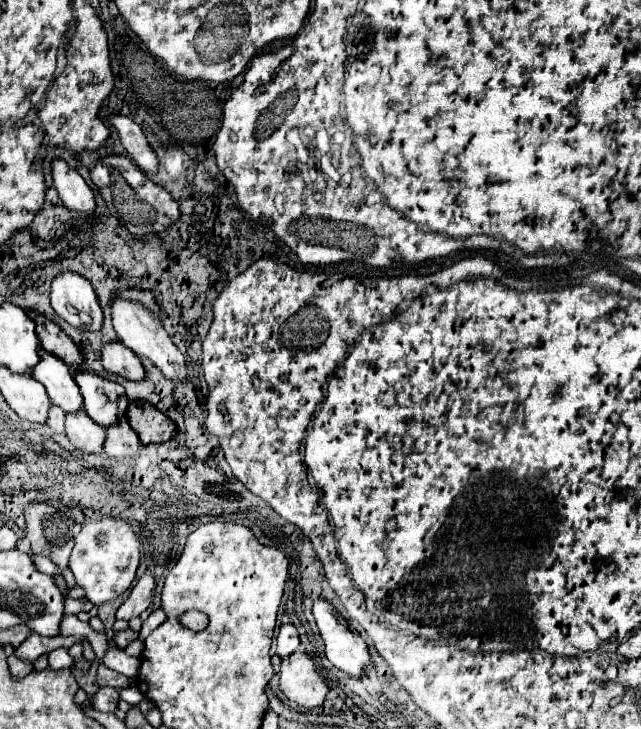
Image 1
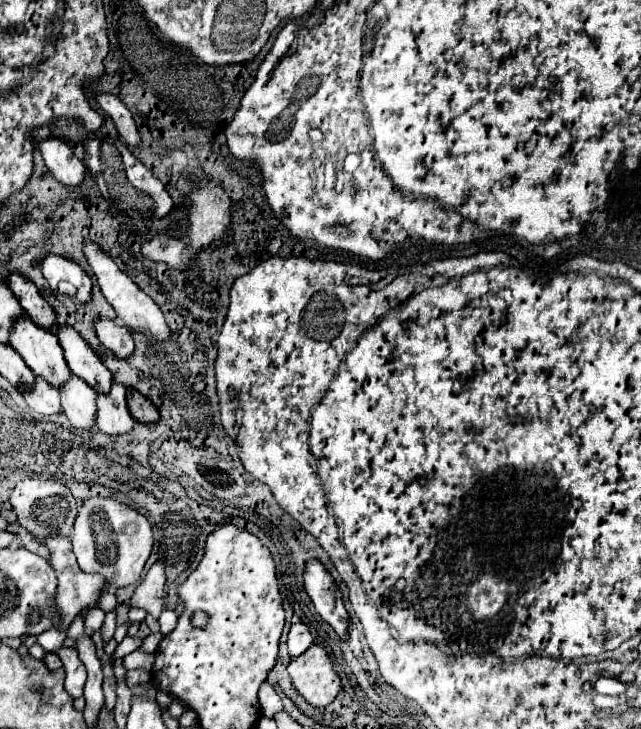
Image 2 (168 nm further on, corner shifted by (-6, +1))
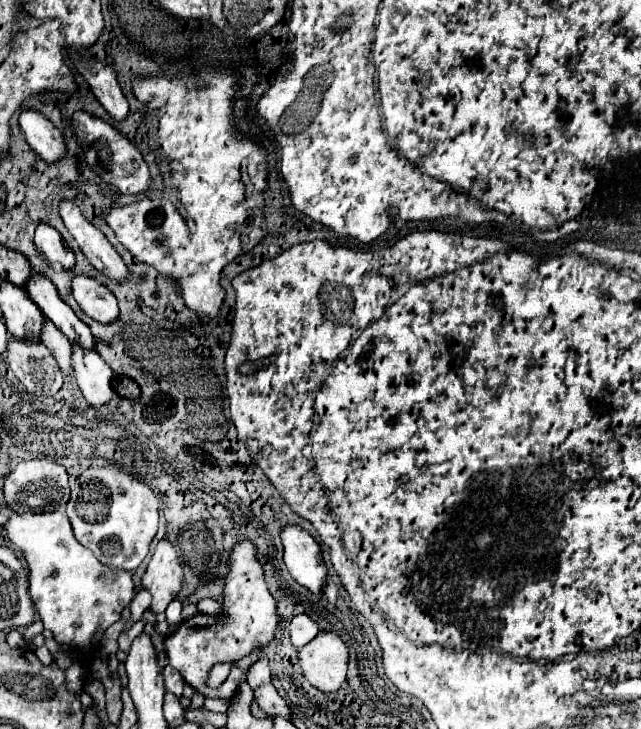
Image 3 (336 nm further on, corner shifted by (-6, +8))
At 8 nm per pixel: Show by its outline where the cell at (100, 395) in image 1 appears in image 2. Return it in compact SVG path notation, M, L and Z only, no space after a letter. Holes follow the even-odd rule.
M58 327L56 331L58 341L64 349L64 357L68 361L68 367L72 369L74 375L80 379L86 379L86 383L96 391L108 395L112 389L112 373L102 365L98 355L88 347L88 343L72 329Z

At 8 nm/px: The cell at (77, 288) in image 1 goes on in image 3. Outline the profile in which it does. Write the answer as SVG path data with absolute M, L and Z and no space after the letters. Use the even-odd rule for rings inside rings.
M40 222L36 226L36 234L34 234L34 244L36 248L46 256L48 262L58 262L64 270L72 270L74 268L74 252L66 246L66 242L62 240L60 232L56 228L52 228L46 222Z

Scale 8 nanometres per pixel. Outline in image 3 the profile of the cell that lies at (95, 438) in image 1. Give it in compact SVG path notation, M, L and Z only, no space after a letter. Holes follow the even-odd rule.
M44 316L42 320L42 330L40 330L40 340L54 352L54 358L58 364L62 364L62 372L66 378L70 378L70 342L68 338L56 328L56 324L50 324L50 318Z

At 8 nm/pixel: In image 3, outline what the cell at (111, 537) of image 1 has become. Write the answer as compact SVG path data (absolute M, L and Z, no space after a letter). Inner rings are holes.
M114 464L90 466L80 476L70 478L70 490L66 514L72 522L76 540L102 564L136 570L146 558L150 542L158 530L160 500L156 490Z

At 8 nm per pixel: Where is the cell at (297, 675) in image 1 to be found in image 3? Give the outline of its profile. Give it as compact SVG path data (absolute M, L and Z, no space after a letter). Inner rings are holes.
M336 632L318 636L298 650L304 678L322 692L336 692L346 680L348 646Z

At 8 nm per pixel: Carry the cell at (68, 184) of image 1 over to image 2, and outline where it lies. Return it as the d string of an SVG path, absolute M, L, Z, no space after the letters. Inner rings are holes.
M46 139L40 143L42 159L56 181L66 187L80 187L86 177L86 167L82 161L72 153L72 149L60 139Z

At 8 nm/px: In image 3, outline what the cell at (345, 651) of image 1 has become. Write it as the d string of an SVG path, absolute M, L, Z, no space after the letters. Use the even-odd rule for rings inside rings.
M286 526L280 532L284 544L284 562L292 578L310 592L320 594L326 580L326 564L318 542L300 526Z

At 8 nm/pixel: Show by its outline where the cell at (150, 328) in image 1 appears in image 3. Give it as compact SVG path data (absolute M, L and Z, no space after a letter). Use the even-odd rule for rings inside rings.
M60 200L58 210L68 232L74 236L92 266L96 266L100 272L114 280L126 280L130 276L126 264L114 250L114 246L108 242L108 238L82 216L80 208L74 202Z

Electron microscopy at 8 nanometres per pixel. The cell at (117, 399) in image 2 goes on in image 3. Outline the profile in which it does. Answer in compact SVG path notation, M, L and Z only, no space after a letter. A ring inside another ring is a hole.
M72 344L72 372L82 394L94 408L116 398L110 384L110 378L114 376L112 368L98 356L96 350Z

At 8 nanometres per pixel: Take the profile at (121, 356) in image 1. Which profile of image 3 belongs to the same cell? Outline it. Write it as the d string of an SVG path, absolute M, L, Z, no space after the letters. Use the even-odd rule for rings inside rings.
M74 276L72 294L80 308L98 322L114 322L118 318L118 304L114 294L96 278Z

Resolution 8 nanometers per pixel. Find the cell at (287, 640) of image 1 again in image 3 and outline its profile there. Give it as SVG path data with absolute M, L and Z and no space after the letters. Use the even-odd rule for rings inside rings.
M298 614L290 622L290 640L296 648L306 646L320 632L318 624L308 614Z

